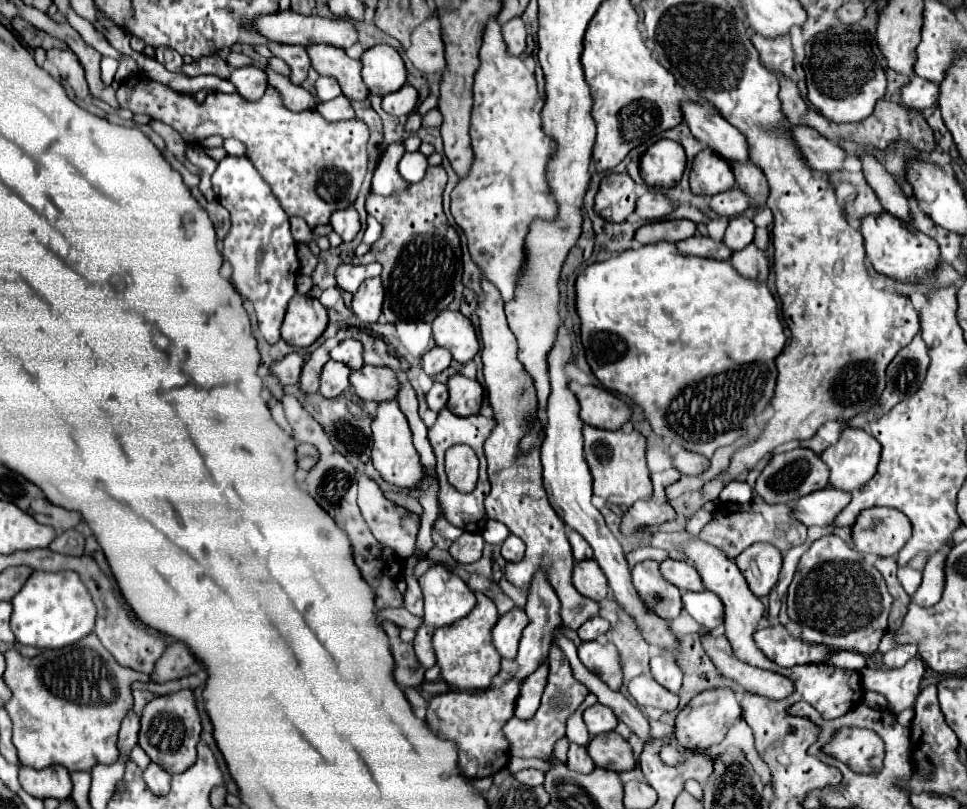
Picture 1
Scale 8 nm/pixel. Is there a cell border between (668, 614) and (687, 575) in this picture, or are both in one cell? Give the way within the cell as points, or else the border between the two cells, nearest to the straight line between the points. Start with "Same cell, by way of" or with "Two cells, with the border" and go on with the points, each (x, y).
Two cells, with the border (660, 562), (660, 569), (662, 575), (668, 581), (670, 581), (672, 585), (675, 585), (676, 587), (678, 587), (679, 590), (682, 591)

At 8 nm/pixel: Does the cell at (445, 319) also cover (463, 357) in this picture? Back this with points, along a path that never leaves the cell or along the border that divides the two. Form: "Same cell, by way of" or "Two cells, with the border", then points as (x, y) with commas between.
Same cell, by way of (462, 348)

